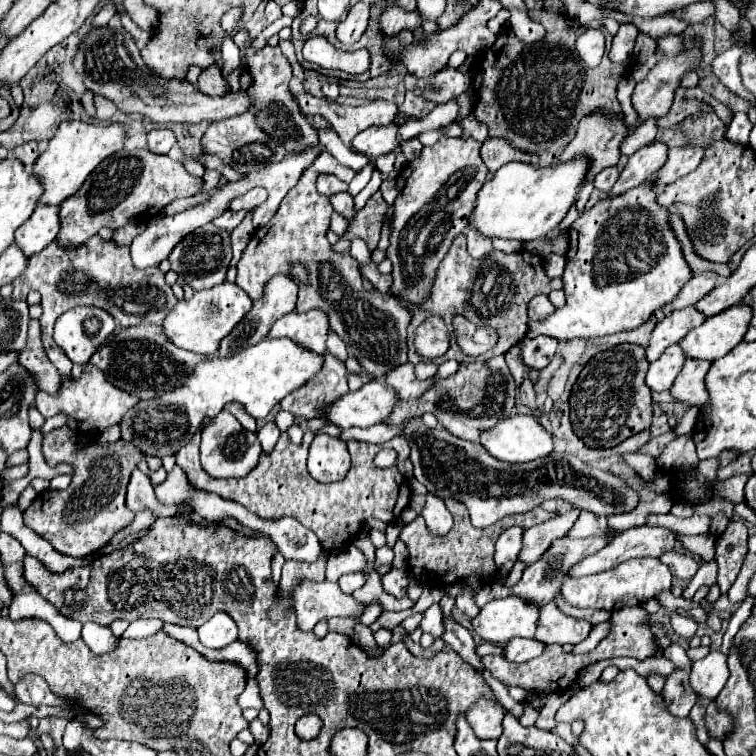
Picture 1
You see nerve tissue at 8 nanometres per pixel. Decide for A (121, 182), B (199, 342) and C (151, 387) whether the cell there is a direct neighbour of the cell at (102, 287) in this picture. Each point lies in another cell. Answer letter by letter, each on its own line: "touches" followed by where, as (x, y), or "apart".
A: touches (74, 247)
B: touches (168, 311)
C: touches (142, 323)

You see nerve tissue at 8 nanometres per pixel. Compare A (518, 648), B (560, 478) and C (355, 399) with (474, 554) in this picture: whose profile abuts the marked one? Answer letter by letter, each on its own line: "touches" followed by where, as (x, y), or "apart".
A: apart
B: touches (492, 523)
C: apart

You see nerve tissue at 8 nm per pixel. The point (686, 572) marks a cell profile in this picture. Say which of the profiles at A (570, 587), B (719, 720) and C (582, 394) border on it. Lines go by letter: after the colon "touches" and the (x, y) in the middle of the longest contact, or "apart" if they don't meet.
A: touches (668, 566)
B: apart
C: apart

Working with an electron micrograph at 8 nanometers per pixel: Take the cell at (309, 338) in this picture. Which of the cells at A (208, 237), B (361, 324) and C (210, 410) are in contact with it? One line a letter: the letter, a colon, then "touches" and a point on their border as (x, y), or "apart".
A: apart
B: touches (317, 309)
C: touches (296, 343)

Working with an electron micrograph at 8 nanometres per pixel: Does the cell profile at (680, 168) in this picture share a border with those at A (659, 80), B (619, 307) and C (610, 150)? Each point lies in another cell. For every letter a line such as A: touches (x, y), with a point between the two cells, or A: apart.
A: apart
B: touches (653, 184)
C: apart

